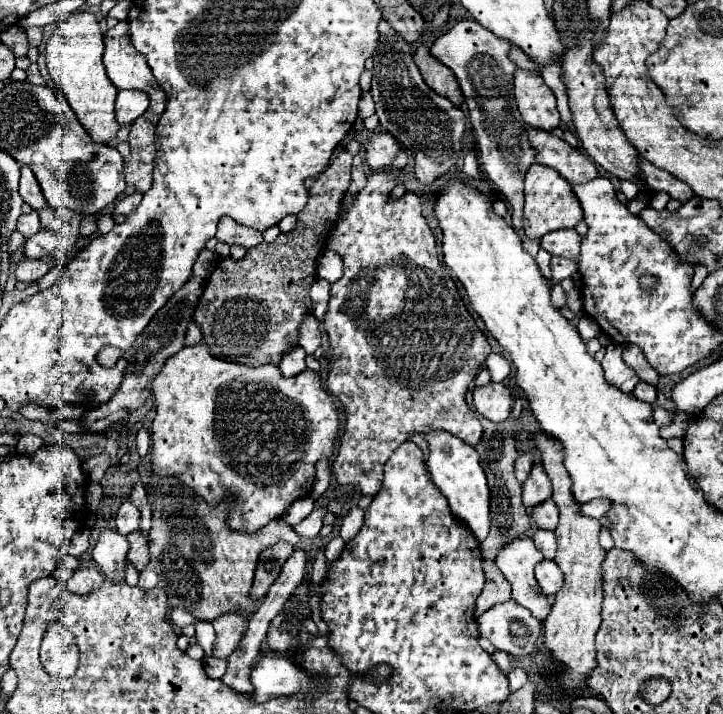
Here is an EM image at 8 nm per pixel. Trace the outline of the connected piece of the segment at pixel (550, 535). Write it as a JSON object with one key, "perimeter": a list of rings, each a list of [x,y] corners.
{"perimeter":[[[537,529],[537,531],[533,533],[533,541],[535,541],[535,547],[543,553],[545,559],[553,559],[553,557],[555,557],[557,539],[555,539],[555,533],[553,533],[553,531]]]}

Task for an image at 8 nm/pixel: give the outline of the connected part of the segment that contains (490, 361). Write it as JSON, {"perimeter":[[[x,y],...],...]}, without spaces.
{"perimeter":[[[499,353],[487,355],[485,365],[487,365],[489,373],[491,373],[491,381],[503,381],[509,375],[509,371],[511,371],[509,361],[503,355],[499,355]]]}

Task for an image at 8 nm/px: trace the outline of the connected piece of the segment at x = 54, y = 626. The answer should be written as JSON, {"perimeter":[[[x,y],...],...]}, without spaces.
{"perimeter":[[[53,621],[47,627],[40,647],[40,659],[43,667],[55,677],[71,677],[75,673],[79,649],[75,637],[61,621]]]}

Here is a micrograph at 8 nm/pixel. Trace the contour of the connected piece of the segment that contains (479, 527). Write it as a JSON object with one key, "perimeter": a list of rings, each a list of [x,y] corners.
{"perimeter":[[[433,429],[433,431],[423,431],[423,437],[429,447],[429,473],[433,477],[433,483],[441,489],[441,493],[447,497],[449,507],[453,515],[471,527],[475,537],[483,541],[489,533],[489,487],[485,479],[485,471],[479,463],[479,453],[475,447],[463,443],[459,437],[451,435],[449,431]]]}

